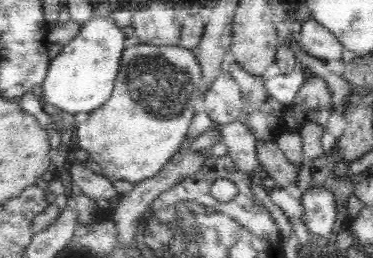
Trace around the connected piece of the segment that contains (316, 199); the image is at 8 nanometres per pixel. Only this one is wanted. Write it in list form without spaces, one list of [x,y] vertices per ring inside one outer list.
[[[324,186],[313,187],[301,196],[304,205],[306,229],[320,237],[326,237],[336,222],[334,194]]]

